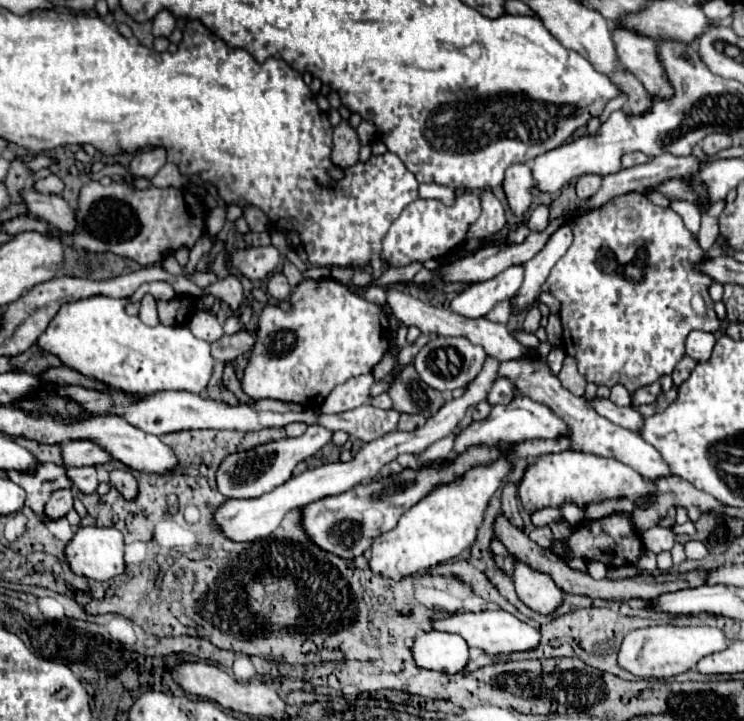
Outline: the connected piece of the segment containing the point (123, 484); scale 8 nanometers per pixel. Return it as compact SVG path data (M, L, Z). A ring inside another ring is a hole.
M111 471L111 481L113 487L125 497L125 499L135 499L137 497L137 481L129 471Z

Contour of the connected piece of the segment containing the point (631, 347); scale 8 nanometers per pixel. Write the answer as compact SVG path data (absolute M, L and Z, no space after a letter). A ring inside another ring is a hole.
M627 193L579 217L571 229L573 243L551 269L543 291L561 301L563 351L577 359L579 373L589 383L607 387L623 385L633 395L639 387L651 385L663 375L673 373L675 365L685 355L685 337L689 331L701 329L715 333L719 329L719 319L709 297L709 285L715 281L709 275L695 271L695 265L703 263L707 253L671 207L657 207L643 193ZM695 293L705 299L705 317L697 315L691 307L691 297Z

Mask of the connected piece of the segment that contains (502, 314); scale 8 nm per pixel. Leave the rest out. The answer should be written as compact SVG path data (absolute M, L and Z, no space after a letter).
M503 301L503 303L497 303L495 307L493 307L493 311L489 311L487 315L485 315L489 321L499 321L499 323L503 323L503 325L507 325L507 321L509 321L509 317L511 317L511 309L509 309L509 301Z

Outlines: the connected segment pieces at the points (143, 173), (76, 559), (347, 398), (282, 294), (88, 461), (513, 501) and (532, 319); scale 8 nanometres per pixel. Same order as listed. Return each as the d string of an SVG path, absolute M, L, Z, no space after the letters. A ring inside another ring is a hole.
M155 147L155 149L149 149L149 151L143 149L143 151L135 153L135 157L129 165L129 171L135 179L139 179L139 177L151 179L165 163L167 163L165 149L161 149L161 147Z
M79 527L73 541L67 545L65 555L67 555L71 569L77 575L85 575L85 577L95 579L95 581L109 581L115 575L121 575L125 571L123 551L125 551L125 541L123 541L123 533L119 529L113 529L113 527Z
M373 373L347 379L345 383L337 385L329 393L329 397L321 405L321 411L323 413L343 413L343 411L349 411L349 409L355 409L355 407L367 403L373 381L375 381Z
M277 271L277 273L273 273L273 275L269 277L267 291L269 291L269 295L271 295L273 299L283 301L283 299L289 297L289 293L291 293L291 285L289 285L287 277L285 277L281 271Z
M77 439L63 443L63 461L69 467L85 467L85 465L99 465L109 463L113 457L109 451L99 447L91 439Z
M505 485L503 487L503 515L523 531L523 519L517 509L517 487L515 485Z
M533 305L533 307L527 311L525 323L523 323L523 331L525 331L525 333L535 333L537 327L539 327L539 321L541 321L541 313L539 313L539 309Z

